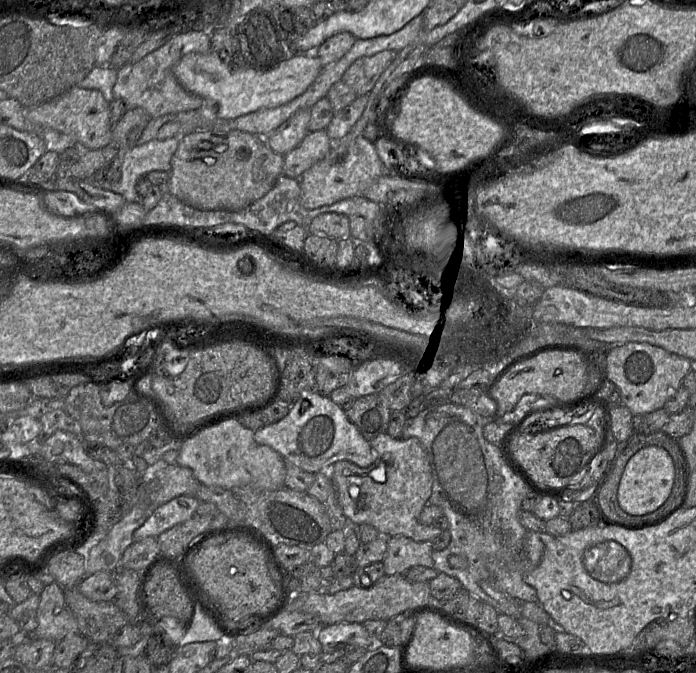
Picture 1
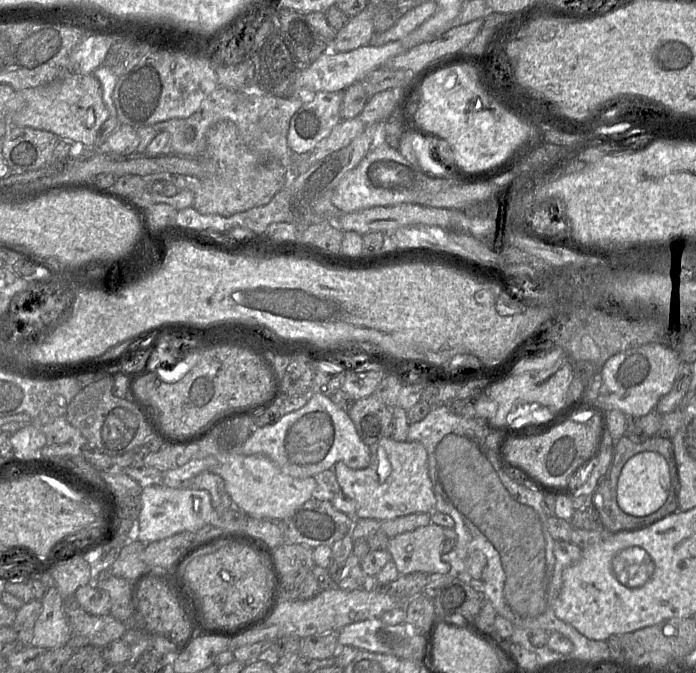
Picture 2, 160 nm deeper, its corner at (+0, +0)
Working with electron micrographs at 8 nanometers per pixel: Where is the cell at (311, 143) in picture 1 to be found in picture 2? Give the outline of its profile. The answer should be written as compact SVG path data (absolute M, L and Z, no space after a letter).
M359 117L341 120L326 138L307 152L308 167L349 145L354 138L363 132L365 127L366 125Z

